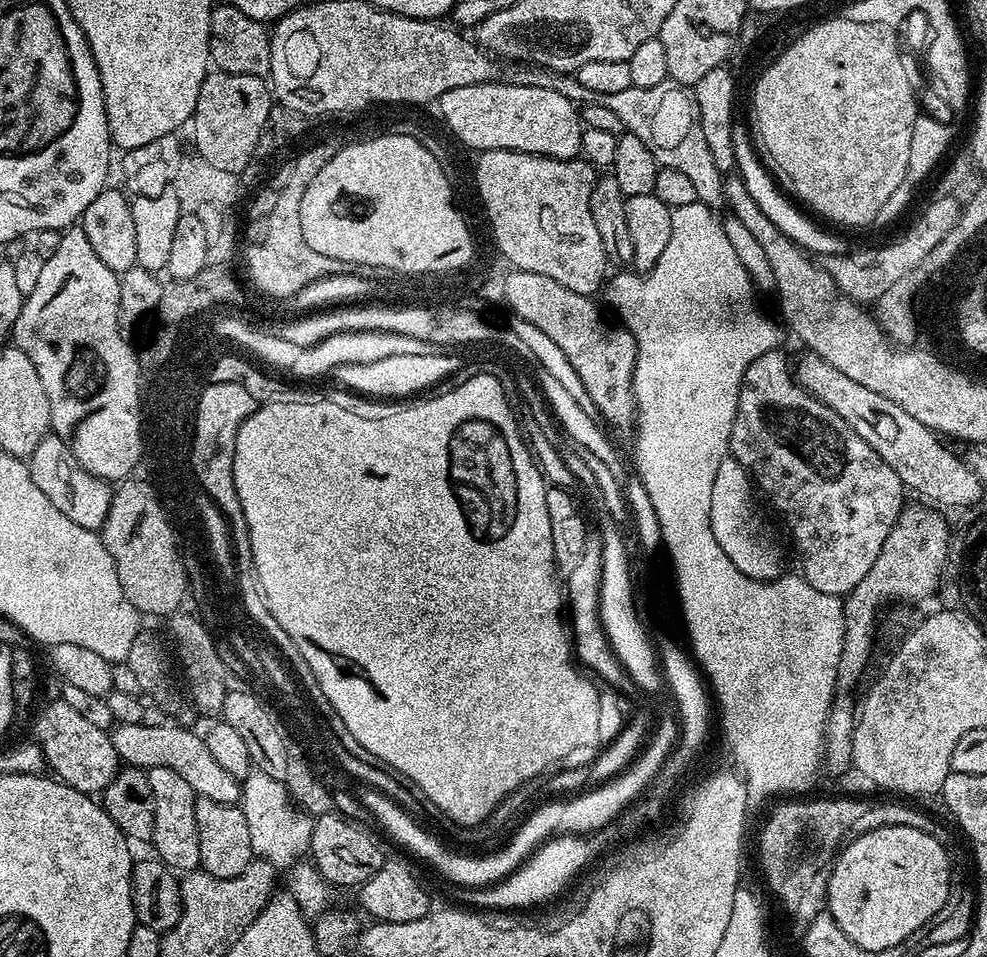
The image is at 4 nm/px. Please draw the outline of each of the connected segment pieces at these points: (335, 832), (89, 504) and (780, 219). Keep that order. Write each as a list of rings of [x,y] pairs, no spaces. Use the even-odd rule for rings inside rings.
[[[333,810],[330,812],[324,812],[321,816],[315,817],[312,821],[312,847],[310,849],[310,860],[311,863],[315,864],[316,869],[319,870],[320,873],[323,874],[324,879],[328,881],[329,885],[337,886],[336,884],[341,884],[342,887],[348,888],[353,884],[353,886],[359,886],[361,884],[365,884],[371,876],[374,874],[378,874],[378,870],[384,865],[386,859],[386,853],[380,849],[380,844],[375,840],[374,837],[371,836],[368,832],[363,832],[362,829],[359,828],[356,824],[351,824],[350,821],[347,820],[344,816],[339,816],[339,811]]]
[[[55,434],[44,436],[42,442],[34,446],[26,463],[34,486],[38,486],[38,490],[42,490],[42,494],[46,494],[46,498],[50,498],[50,502],[54,502],[54,506],[58,506],[58,510],[70,518],[70,522],[78,522],[78,526],[93,530],[103,528],[107,512],[112,509],[113,485],[107,480],[91,476],[78,462],[78,458],[74,458],[65,440]]]
[[[740,118],[733,119],[731,126],[733,135],[735,171],[743,180],[747,193],[753,198],[755,205],[766,214],[766,218],[782,230],[782,234],[790,238],[794,243],[803,248],[804,251],[814,256],[842,255],[849,253],[850,245],[840,236],[836,236],[812,222],[780,188],[775,177],[765,168],[763,161],[760,159],[754,142],[751,138],[749,125]]]

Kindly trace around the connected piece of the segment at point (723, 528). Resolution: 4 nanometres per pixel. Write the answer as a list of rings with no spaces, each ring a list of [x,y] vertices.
[[[732,455],[725,456],[718,466],[718,474],[714,474],[714,490],[710,490],[710,526],[718,546],[722,546],[726,558],[730,558],[730,562],[734,562],[742,574],[755,580],[774,580],[782,572],[780,556],[772,549],[771,542],[760,533],[752,492],[754,484],[748,469]]]

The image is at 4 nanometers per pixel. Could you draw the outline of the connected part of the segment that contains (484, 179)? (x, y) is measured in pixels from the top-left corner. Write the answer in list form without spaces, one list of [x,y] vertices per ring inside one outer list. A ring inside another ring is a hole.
[[[505,148],[481,152],[474,162],[480,165],[477,174],[482,184],[482,193],[492,214],[492,223],[495,224],[500,245],[508,254],[507,263],[521,272],[546,274],[546,278],[562,282],[562,286],[574,294],[592,296],[599,293],[605,283],[610,261],[590,214],[590,190],[594,190],[597,169],[583,158],[559,160]]]

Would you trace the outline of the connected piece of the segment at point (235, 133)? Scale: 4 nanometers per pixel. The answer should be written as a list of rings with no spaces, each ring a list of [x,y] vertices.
[[[219,70],[209,71],[202,82],[202,90],[198,90],[198,102],[194,106],[194,114],[190,121],[192,140],[196,143],[195,155],[200,160],[214,166],[220,171],[243,173],[243,168],[257,155],[260,147],[260,135],[268,121],[268,115],[274,107],[274,96],[263,76],[250,74],[230,74]]]

